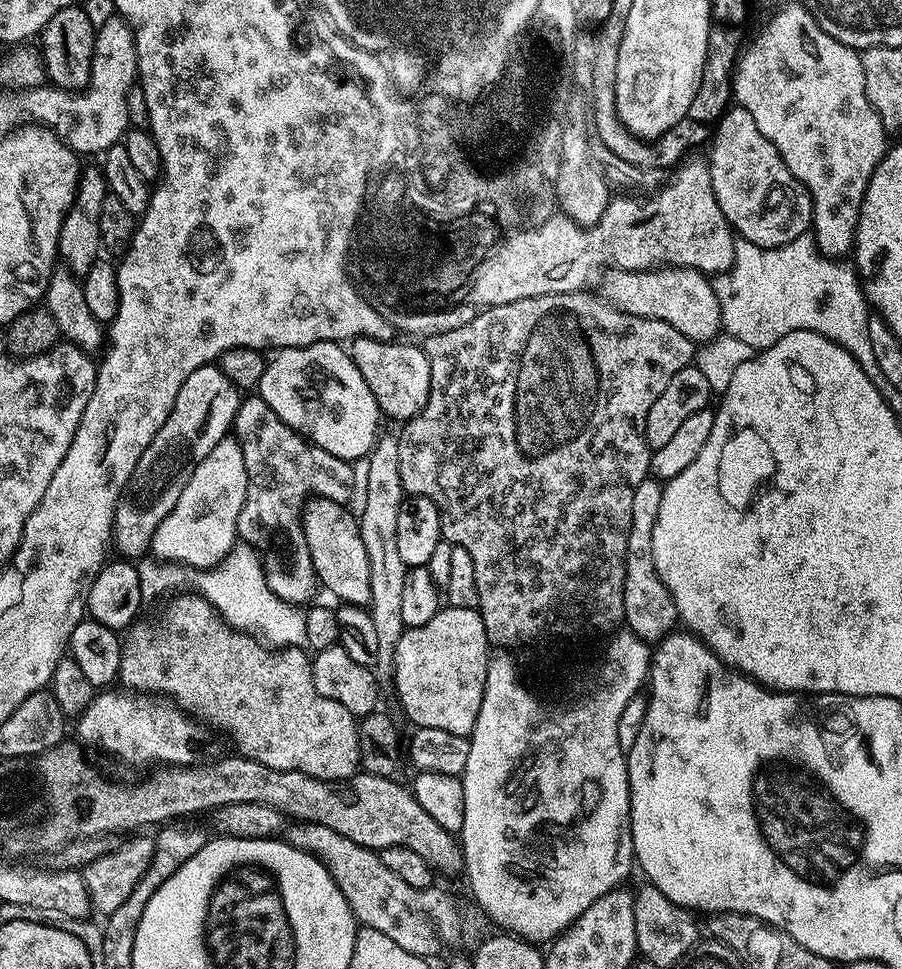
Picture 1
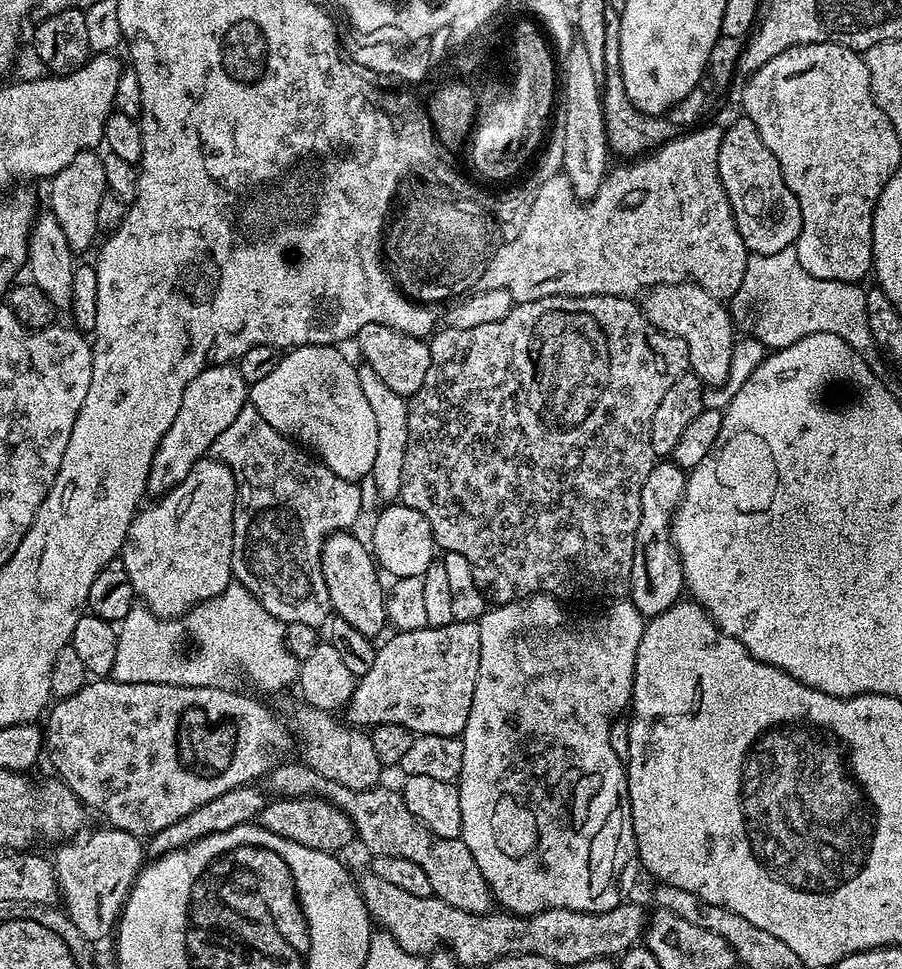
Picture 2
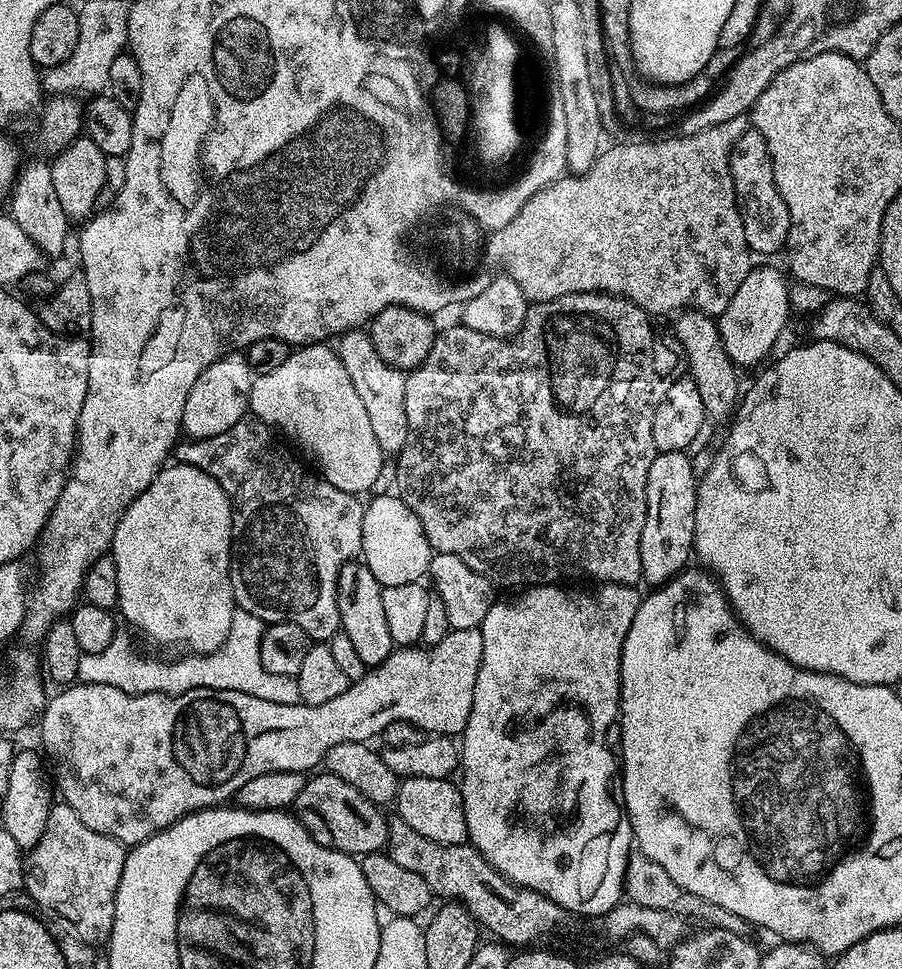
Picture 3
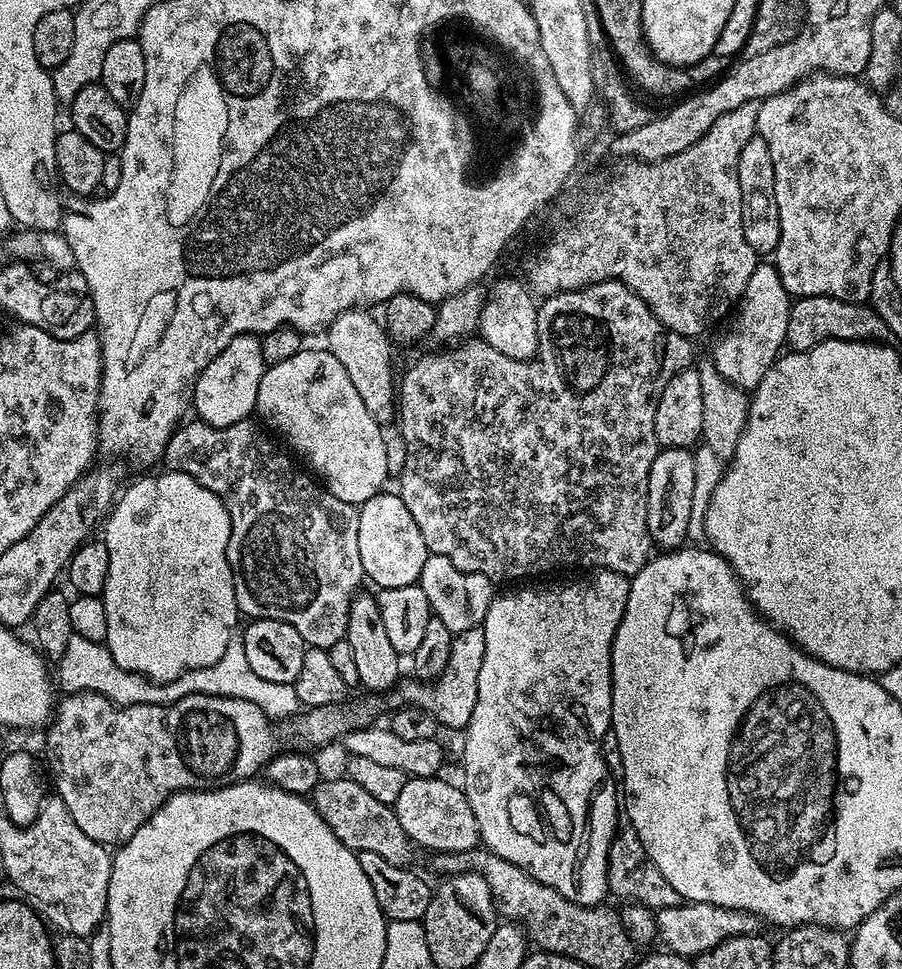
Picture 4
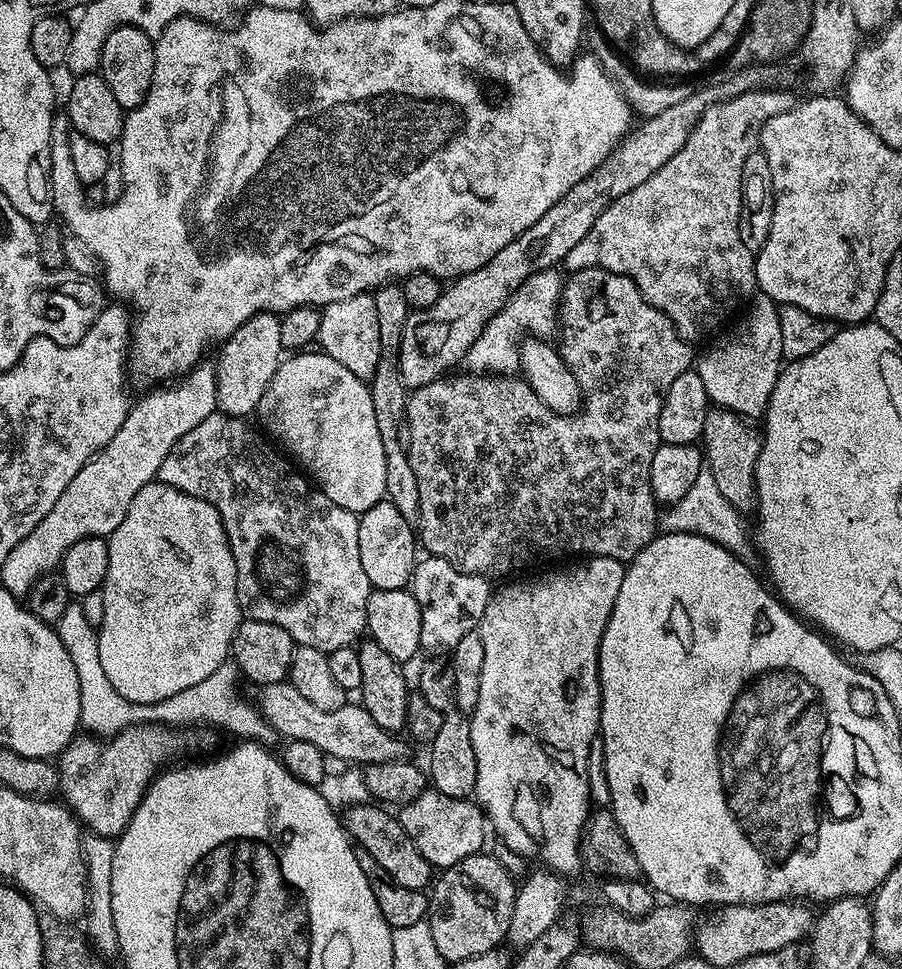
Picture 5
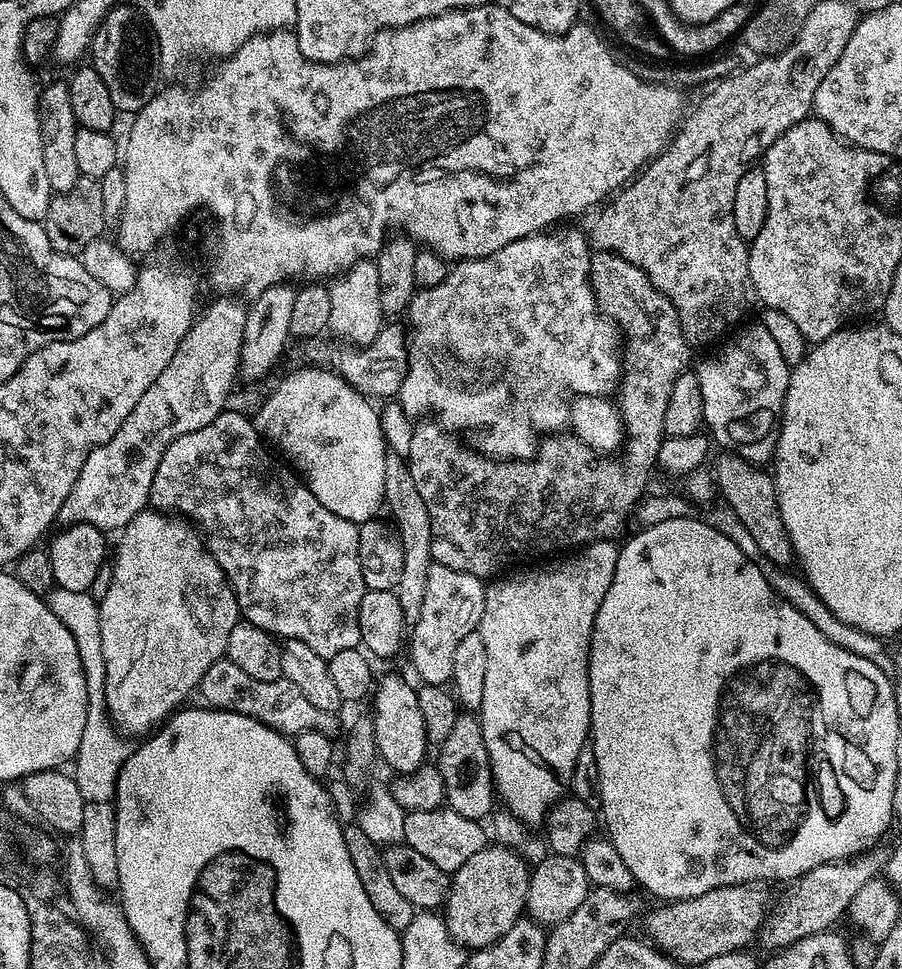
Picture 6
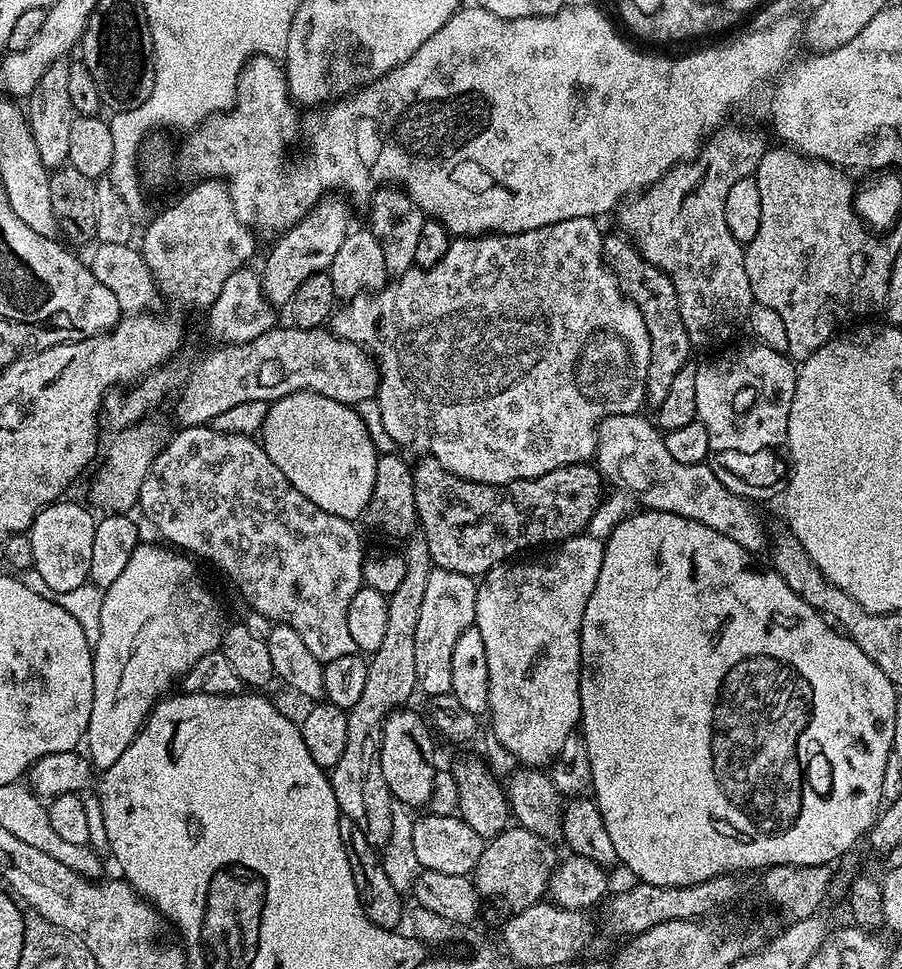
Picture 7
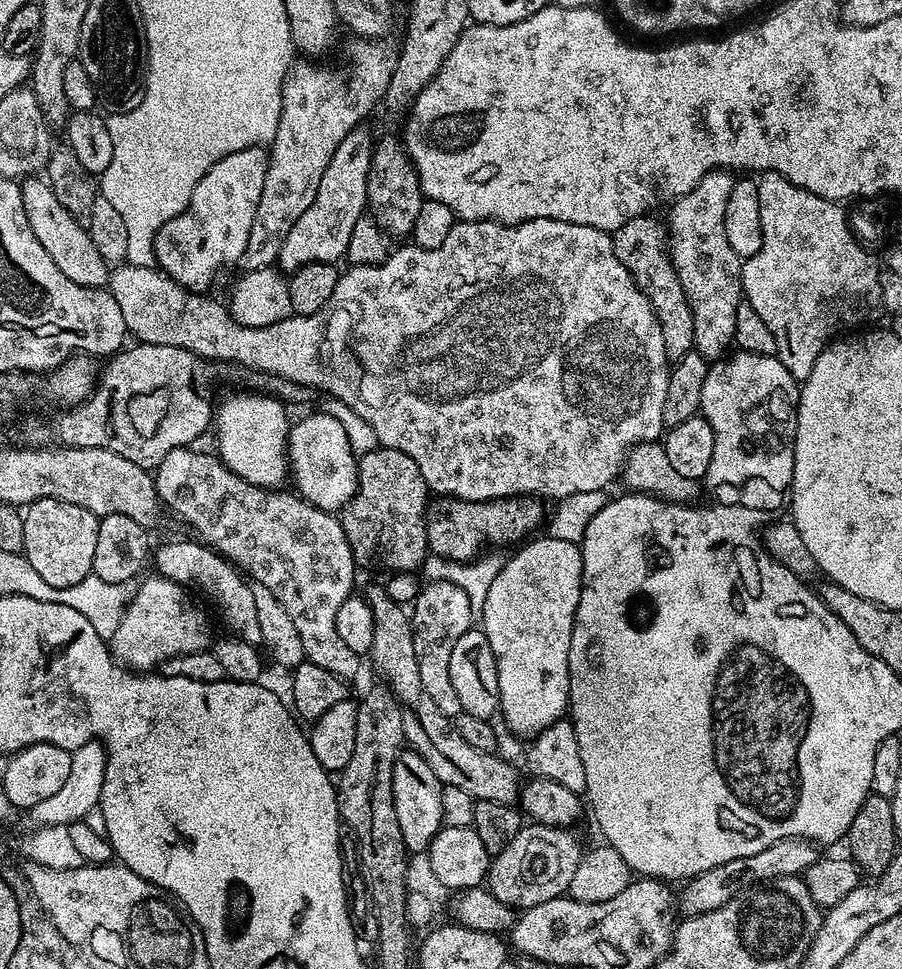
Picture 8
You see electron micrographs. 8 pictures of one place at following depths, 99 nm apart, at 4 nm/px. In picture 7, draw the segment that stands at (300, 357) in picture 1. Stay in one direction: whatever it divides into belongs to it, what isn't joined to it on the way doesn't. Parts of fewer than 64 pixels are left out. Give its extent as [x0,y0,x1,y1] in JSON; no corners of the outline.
[259,392,378,521]

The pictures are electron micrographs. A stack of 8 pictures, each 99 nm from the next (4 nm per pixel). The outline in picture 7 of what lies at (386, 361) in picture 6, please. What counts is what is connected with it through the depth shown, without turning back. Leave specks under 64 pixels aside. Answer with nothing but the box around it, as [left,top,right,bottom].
[268,326,380,406]

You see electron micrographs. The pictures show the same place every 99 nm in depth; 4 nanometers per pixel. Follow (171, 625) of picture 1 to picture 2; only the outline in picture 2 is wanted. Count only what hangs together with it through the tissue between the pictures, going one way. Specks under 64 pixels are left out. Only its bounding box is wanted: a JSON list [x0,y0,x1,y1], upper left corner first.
[294,706,382,790]

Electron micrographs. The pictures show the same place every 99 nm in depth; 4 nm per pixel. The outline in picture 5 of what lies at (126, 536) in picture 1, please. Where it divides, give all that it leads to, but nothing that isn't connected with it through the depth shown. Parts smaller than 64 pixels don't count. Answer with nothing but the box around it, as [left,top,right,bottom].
[215,312,285,418]

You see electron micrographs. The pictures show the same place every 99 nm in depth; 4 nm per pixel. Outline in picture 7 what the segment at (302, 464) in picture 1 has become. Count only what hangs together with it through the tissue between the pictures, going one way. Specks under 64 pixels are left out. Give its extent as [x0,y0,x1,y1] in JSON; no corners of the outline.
[138,426,365,662]

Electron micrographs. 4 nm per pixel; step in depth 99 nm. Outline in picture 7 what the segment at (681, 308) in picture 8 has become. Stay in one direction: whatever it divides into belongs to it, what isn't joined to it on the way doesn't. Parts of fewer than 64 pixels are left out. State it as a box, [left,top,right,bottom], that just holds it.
[602,235,690,406]

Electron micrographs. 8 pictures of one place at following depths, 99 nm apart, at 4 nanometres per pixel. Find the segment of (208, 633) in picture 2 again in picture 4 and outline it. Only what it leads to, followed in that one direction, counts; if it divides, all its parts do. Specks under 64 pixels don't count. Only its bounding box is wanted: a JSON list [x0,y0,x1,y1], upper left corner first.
[58,634,302,718]

